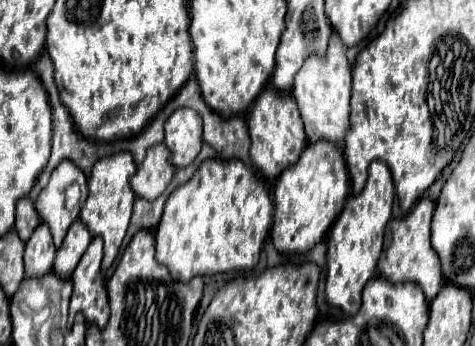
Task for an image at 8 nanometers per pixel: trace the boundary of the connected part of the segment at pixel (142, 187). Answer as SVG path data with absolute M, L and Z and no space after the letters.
M164 143L150 147L144 161L138 165L136 175L132 177L132 191L136 197L152 201L164 193L174 171L176 167L170 163L170 151L164 147Z

